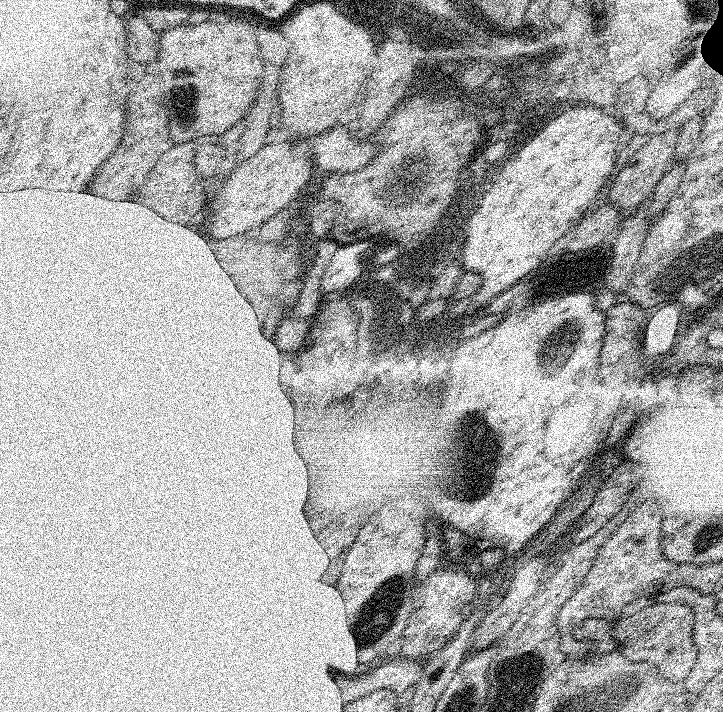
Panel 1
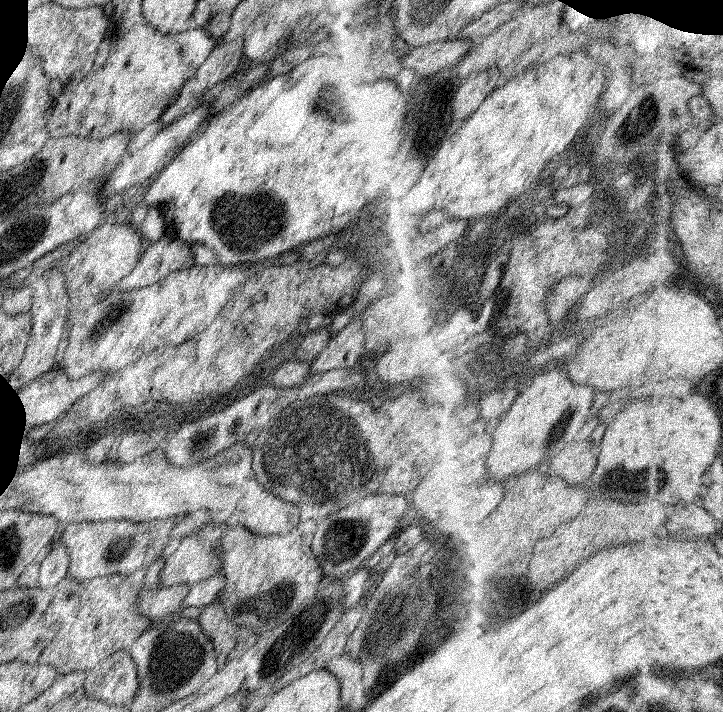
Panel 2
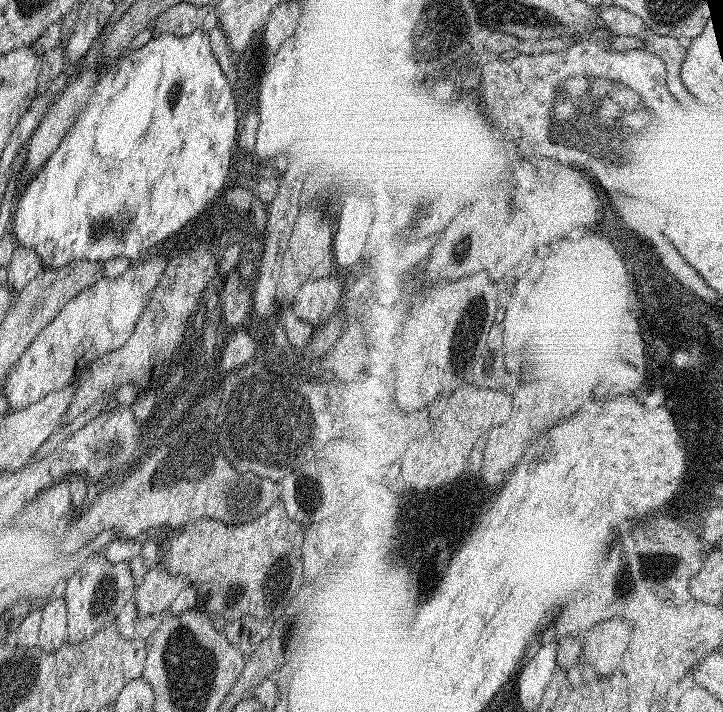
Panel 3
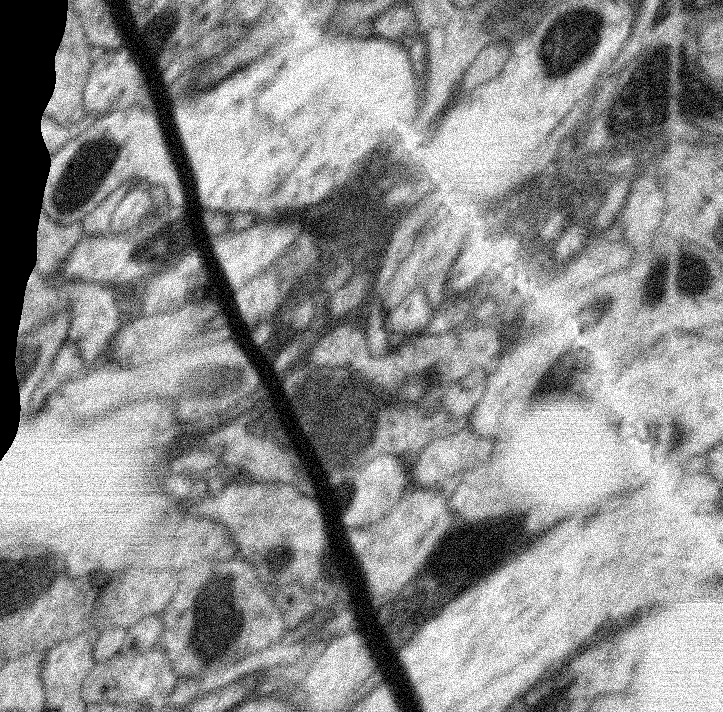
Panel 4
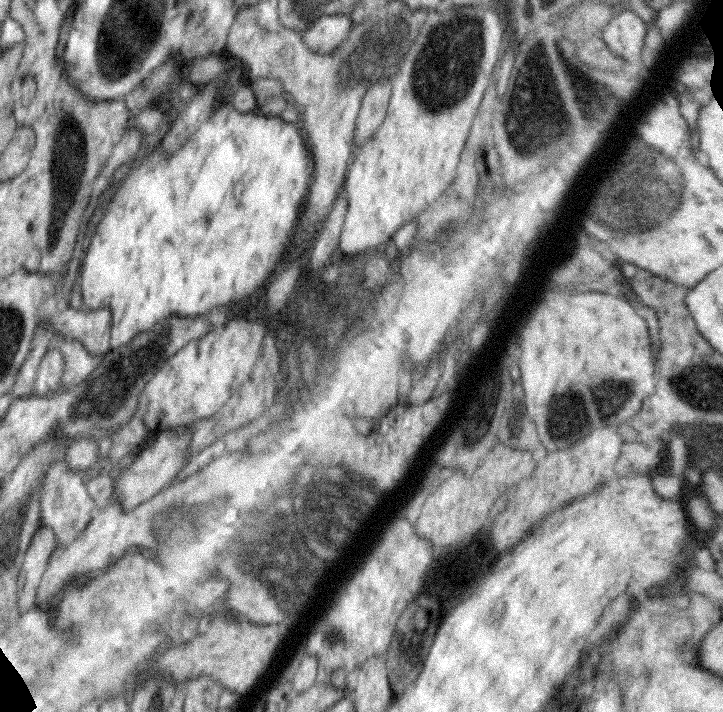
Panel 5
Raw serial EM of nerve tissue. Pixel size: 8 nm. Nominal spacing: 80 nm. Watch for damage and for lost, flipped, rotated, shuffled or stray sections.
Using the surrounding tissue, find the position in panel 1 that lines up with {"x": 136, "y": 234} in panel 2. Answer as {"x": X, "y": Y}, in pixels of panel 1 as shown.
{"x": 465, "y": 576}

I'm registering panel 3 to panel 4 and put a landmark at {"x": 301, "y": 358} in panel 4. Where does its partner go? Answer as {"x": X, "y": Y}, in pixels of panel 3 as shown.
{"x": 226, "y": 363}

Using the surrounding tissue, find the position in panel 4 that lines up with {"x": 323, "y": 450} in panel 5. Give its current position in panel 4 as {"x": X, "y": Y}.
{"x": 340, "y": 351}

